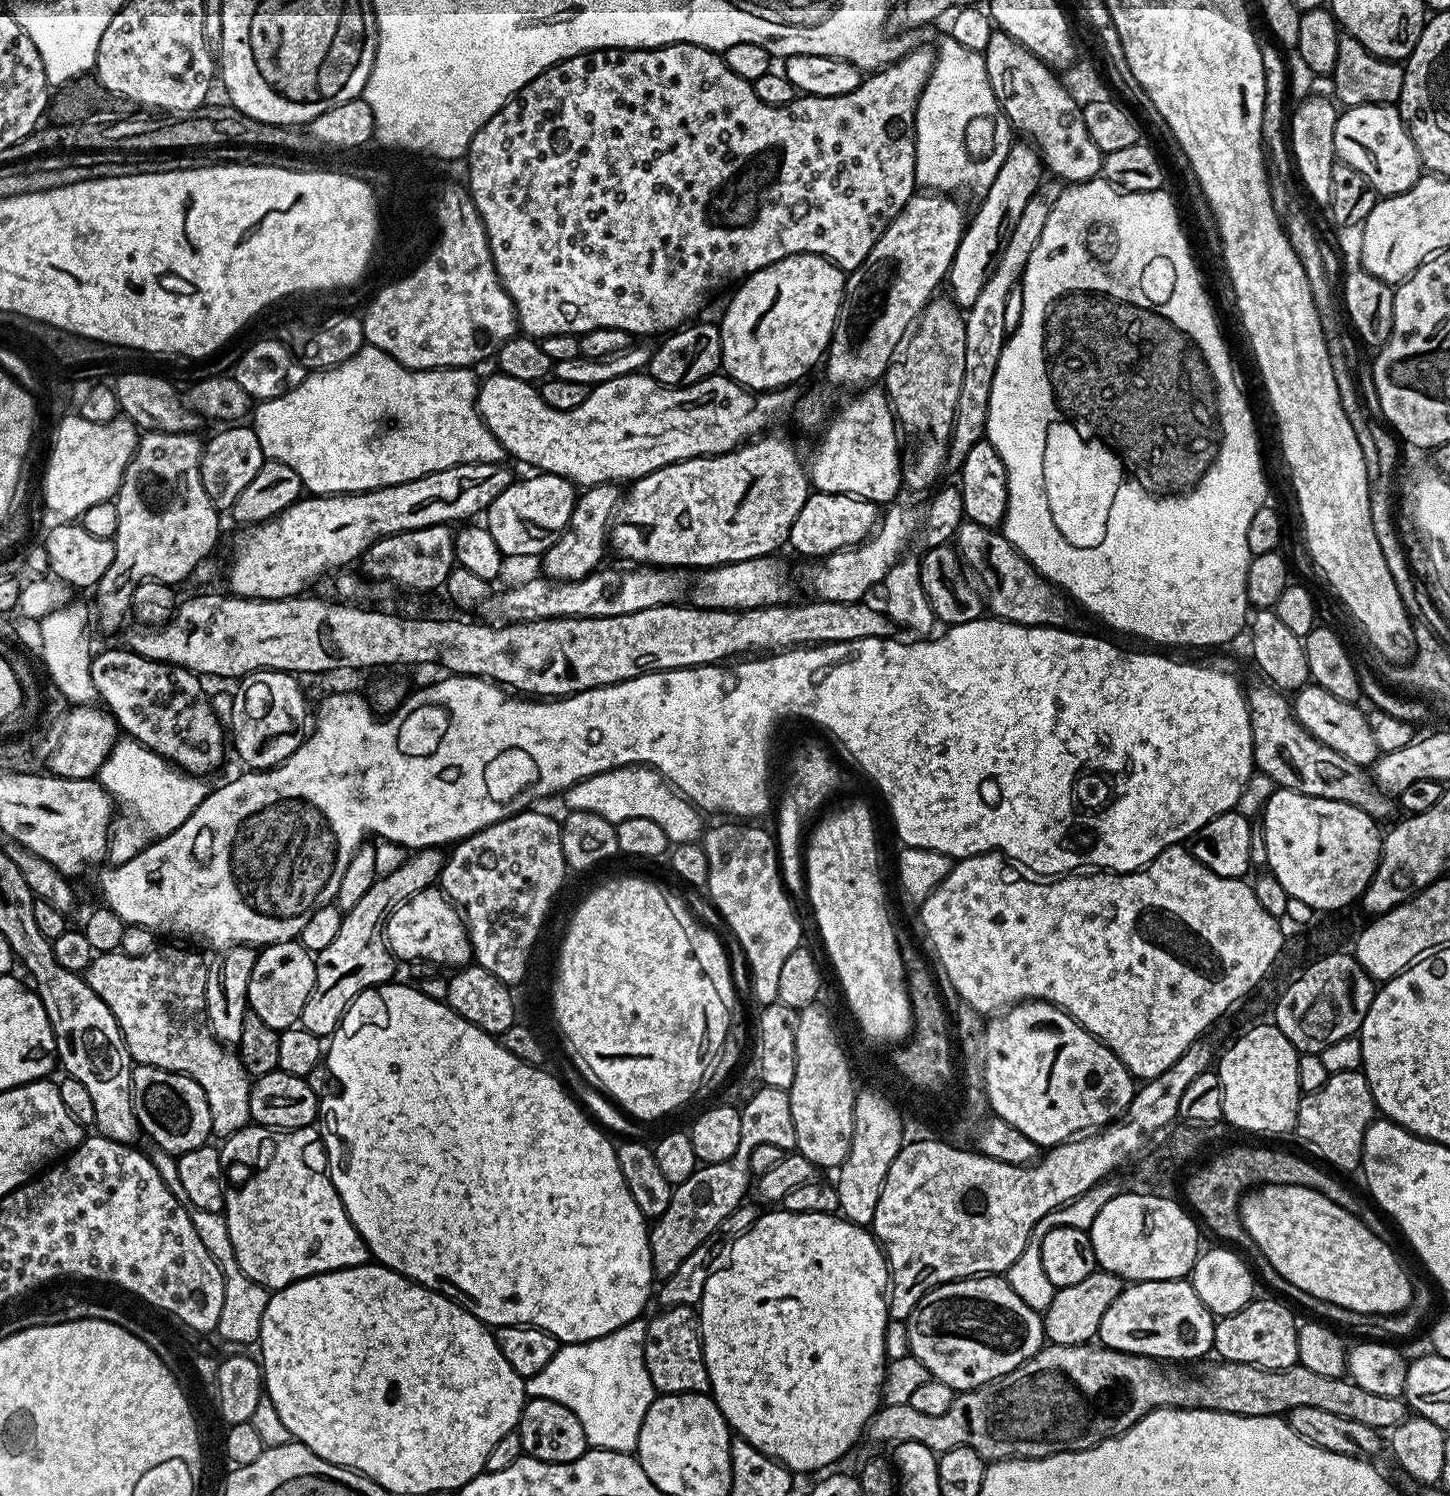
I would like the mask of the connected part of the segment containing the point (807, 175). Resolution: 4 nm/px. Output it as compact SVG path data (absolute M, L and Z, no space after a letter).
M664 44L661 48L600 48L597 52L583 52L574 58L566 58L562 62L550 66L542 74L538 74L538 78L531 80L517 96L508 100L506 106L502 106L502 110L498 110L498 114L494 114L494 118L490 118L490 122L486 122L474 134L466 153L466 161L468 160L468 185L466 188L471 195L472 205L476 207L476 212L480 215L480 221L484 223L488 249L492 255L498 278L502 282L506 294L510 294L512 305L516 307L519 331L523 335L533 338L543 338L554 334L570 334L581 337L590 330L617 328L626 330L633 338L656 335L659 337L661 334L671 333L673 330L687 325L693 318L699 317L696 315L703 310L704 303L708 300L708 291L718 287L723 280L737 279L736 281L739 281L741 278L751 276L753 272L762 270L782 258L790 258L799 252L824 256L827 260L832 260L839 268L844 269L845 273L850 273L858 266L862 266L862 262L866 262L870 250L874 250L874 242L878 242L878 238L882 238L886 226L890 226L890 222L894 222L894 218L898 218L902 206L906 206L906 202L918 188L916 183L916 107L920 101L922 90L932 73L936 53L931 47L929 49L915 48L905 52L895 63L865 75L861 79L858 90L850 90L850 94L838 94L838 98L818 98L800 94L786 106L770 106L766 102L762 102L762 98L758 98L758 94L754 94L752 81L738 78L738 74L734 74L734 70L730 70L730 66L726 66L721 53L697 44Z

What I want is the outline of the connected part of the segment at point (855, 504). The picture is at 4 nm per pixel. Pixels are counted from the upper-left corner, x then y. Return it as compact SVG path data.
M813 491L806 498L794 526L790 526L788 544L804 556L823 558L831 552L840 552L843 548L855 548L863 544L873 532L882 515L881 509L873 500L863 500L861 496L847 496L841 492Z

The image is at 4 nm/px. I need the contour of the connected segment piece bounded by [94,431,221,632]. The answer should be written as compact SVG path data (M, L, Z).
M145 431L139 437L136 445L136 453L132 455L132 461L126 466L124 477L120 483L119 490L116 491L114 503L118 510L118 530L114 537L116 541L116 549L114 550L114 562L110 562L110 570L106 570L106 574L102 574L102 578L97 582L94 589L96 595L96 608L94 604L94 616L100 619L100 628L104 632L112 632L124 620L124 615L129 615L132 606L132 595L134 590L143 580L157 580L163 584L173 586L179 585L179 580L184 580L187 576L191 577L201 561L209 559L216 548L216 543L220 540L220 516L221 513L210 502L210 494L206 494L206 486L202 486L202 478L200 477L200 454L202 451L202 440L199 435L188 433L162 433L156 431Z

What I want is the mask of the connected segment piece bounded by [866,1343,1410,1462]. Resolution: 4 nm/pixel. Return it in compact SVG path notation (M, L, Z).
M1045 1343L1039 1352L1010 1374L998 1378L992 1384L983 1384L968 1392L953 1395L950 1410L943 1414L921 1414L909 1404L884 1404L868 1423L866 1436L867 1439L889 1446L902 1442L922 1442L922 1446L937 1454L954 1450L954 1446L970 1446L970 1450L978 1450L984 1461L995 1462L1013 1458L1034 1460L1041 1456L1052 1456L1055 1452L1081 1452L1093 1448L1095 1444L1121 1436L1155 1408L1205 1408L1211 1412L1229 1412L1239 1416L1283 1417L1294 1410L1294 1406L1315 1406L1317 1410L1326 1410L1329 1414L1338 1414L1377 1430L1394 1429L1410 1415L1410 1409L1401 1397L1374 1394L1344 1376L1314 1374L1314 1370L1306 1370L1306 1366L1298 1362L1292 1368L1281 1369L1259 1368L1229 1360L1215 1363L1202 1369L1197 1376L1187 1376L1184 1372L1175 1376L1168 1369L1171 1367L1150 1356L1135 1356L1113 1348L1093 1346L1091 1343L1074 1346Z

